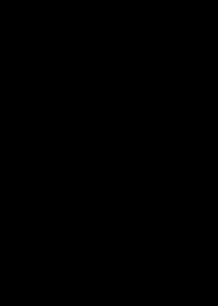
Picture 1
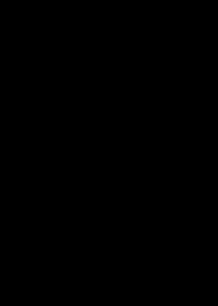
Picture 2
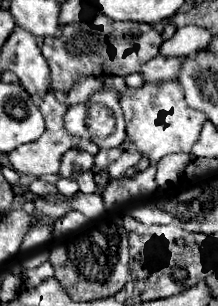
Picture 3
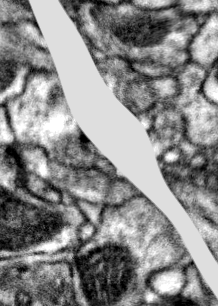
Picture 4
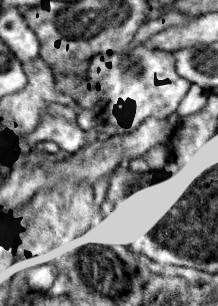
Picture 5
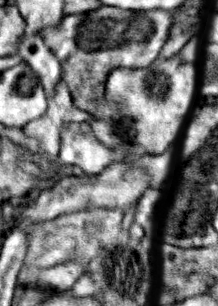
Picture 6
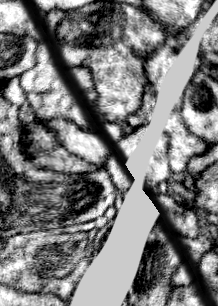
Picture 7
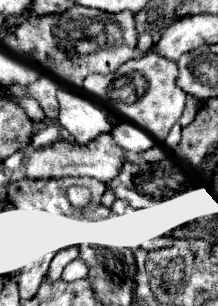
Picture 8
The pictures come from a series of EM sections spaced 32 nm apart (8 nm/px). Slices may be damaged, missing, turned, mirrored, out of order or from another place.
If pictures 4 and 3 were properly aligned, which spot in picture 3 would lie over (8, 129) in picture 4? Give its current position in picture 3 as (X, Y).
(198, 141)

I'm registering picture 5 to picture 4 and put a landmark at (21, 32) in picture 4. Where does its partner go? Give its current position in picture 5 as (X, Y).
(186, 22)

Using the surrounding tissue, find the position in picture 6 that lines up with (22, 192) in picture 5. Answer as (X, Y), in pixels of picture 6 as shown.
(48, 212)

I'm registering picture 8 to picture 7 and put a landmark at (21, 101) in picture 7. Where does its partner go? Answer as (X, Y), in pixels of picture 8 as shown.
(180, 125)

